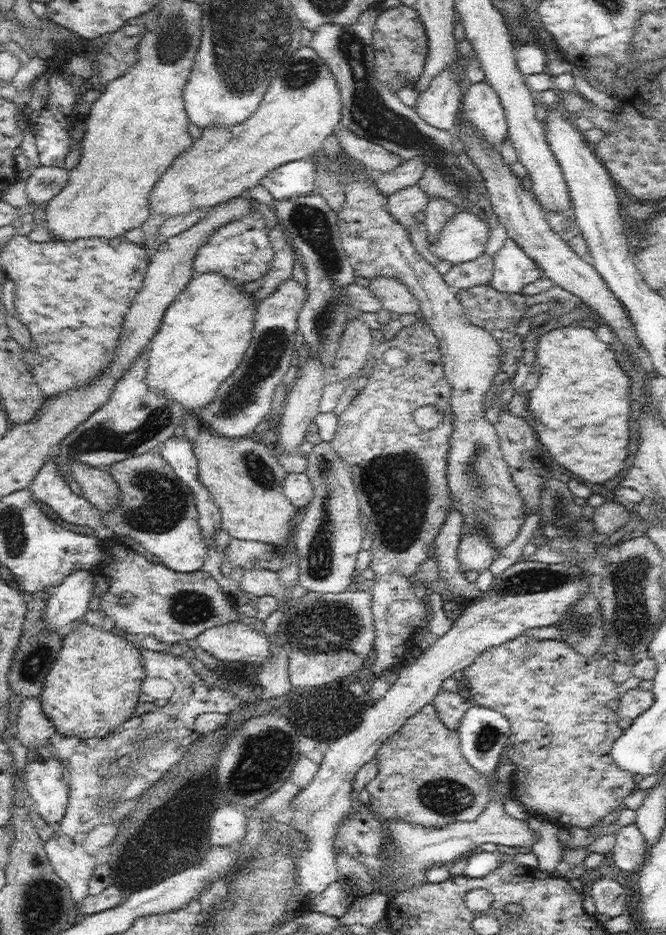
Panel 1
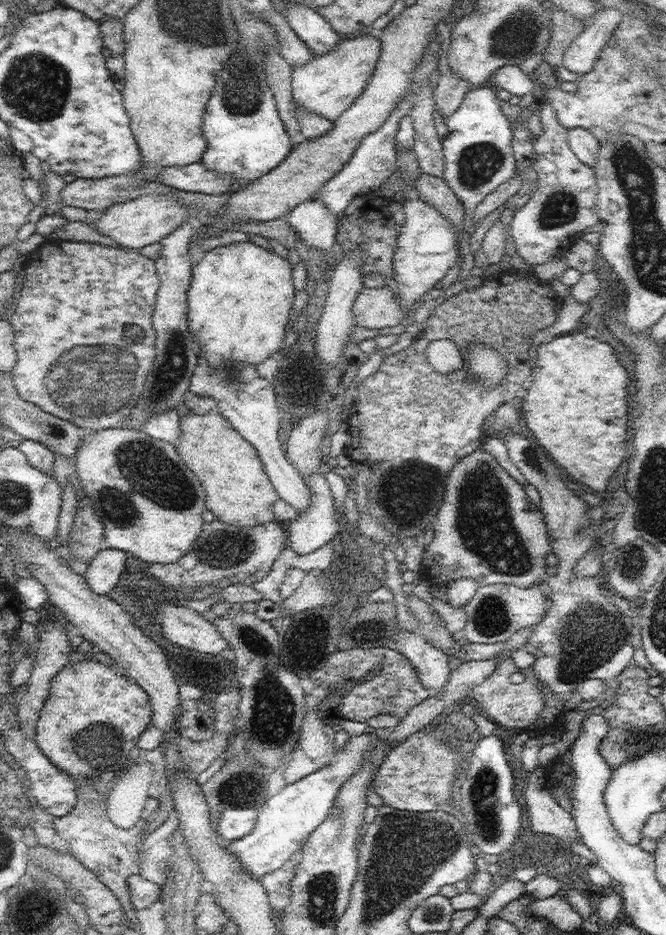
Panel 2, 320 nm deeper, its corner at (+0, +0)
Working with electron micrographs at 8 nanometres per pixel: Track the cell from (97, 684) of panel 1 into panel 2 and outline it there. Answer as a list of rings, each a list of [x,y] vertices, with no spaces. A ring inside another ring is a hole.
[[[90,655],[90,657],[92,659],[88,659],[87,656],[86,659],[76,665],[66,665],[51,680],[51,689],[37,721],[37,736],[34,738],[34,740],[36,740],[36,745],[40,748],[40,751],[42,751],[42,753],[50,759],[52,764],[60,768],[62,771],[66,771],[66,773],[70,775],[75,782],[78,782],[78,779],[86,780],[86,777],[89,777],[90,775],[92,775],[92,780],[99,779],[99,775],[105,771],[113,771],[117,774],[117,776],[119,776],[121,773],[130,768],[132,764],[135,763],[129,756],[130,750],[136,747],[138,739],[140,739],[140,737],[142,737],[142,733],[146,731],[146,727],[148,727],[148,723],[151,722],[153,713],[148,695],[138,683],[130,680],[130,678],[123,674],[123,671],[119,670],[116,666],[106,666],[104,663],[96,661],[95,656]]]

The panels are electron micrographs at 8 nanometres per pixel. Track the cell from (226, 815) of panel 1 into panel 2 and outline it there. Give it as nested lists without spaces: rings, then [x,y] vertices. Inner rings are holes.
[[[228,808],[218,820],[217,831],[221,838],[230,842],[250,834],[255,827],[258,810]]]

